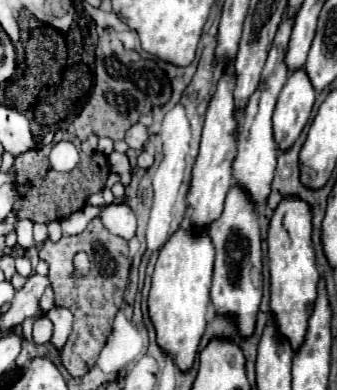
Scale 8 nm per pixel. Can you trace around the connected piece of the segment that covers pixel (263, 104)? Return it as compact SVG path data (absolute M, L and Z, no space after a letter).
M285 17L279 25L279 31L275 35L273 47L269 51L261 83L257 91L249 97L245 117L239 123L239 137L237 137L237 157L233 161L233 179L243 185L243 189L251 189L251 197L255 197L255 205L263 207L267 203L267 197L271 193L271 181L273 181L273 171L277 163L277 145L273 139L273 127L271 127L271 115L277 103L277 97L287 81L287 67L285 67L285 49L289 43L293 21Z

